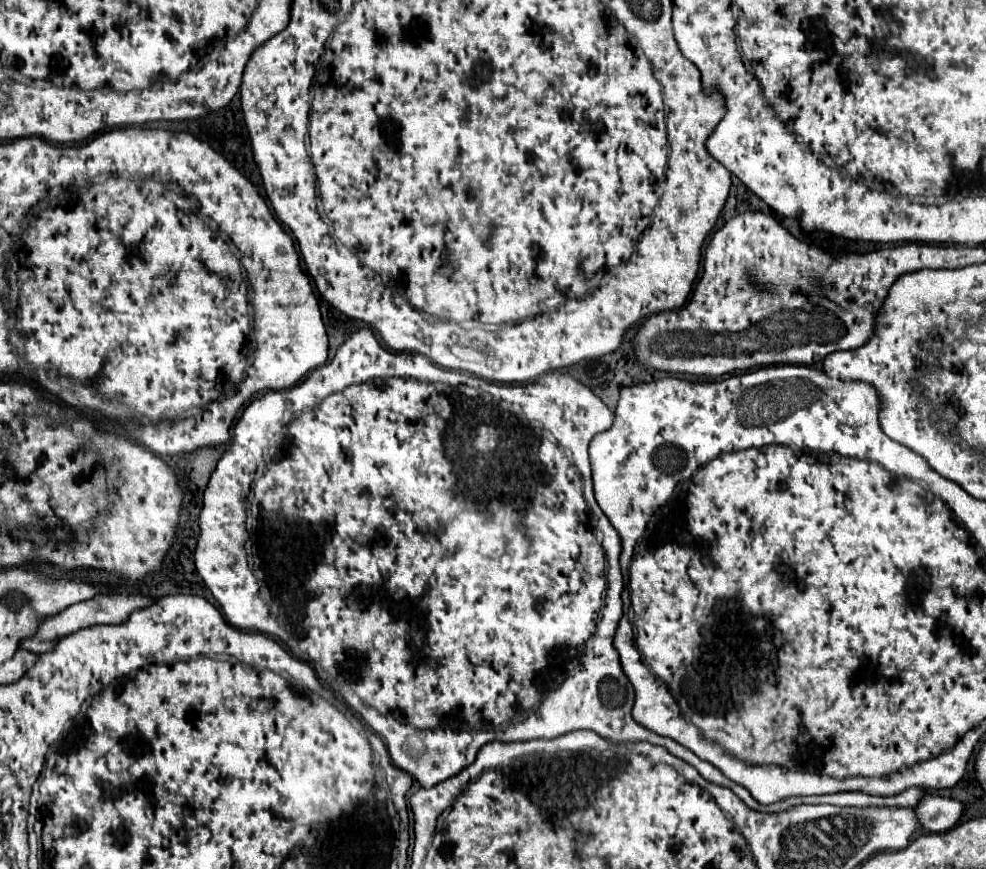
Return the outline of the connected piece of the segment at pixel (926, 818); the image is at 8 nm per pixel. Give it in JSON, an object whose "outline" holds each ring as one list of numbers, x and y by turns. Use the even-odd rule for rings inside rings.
{"outline":[[923,795,915,807,917,821,925,831,947,831,951,829,961,817,963,805,955,799,937,797,937,795]]}

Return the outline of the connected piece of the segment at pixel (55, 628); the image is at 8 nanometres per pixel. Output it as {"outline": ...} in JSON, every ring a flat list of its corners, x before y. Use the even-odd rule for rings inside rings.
{"outline":[[97,595,97,597,91,597,89,601,83,601,83,603,77,603,77,605,71,605,69,609,53,615,53,617,47,617,47,621,39,625,37,633,33,637,27,637,25,641,21,641,21,649,29,649,33,653,45,653,49,649,55,647,55,643,65,637,65,635,71,635,79,629,85,629,85,627,93,627,93,625,117,625,117,623,123,623,127,621,125,617,129,617,135,609,141,609,141,607,147,607,151,605,153,601,149,597,141,597,141,595]]}

